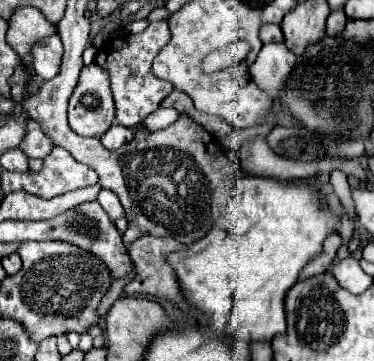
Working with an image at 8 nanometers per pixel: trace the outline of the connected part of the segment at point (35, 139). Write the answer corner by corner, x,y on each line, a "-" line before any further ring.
29,119
27,125
25,125
25,135
23,135
23,139
21,139
19,149
21,149
25,155
43,159
43,157
51,151
51,147
53,147
53,143
51,143
49,137
43,135
39,123
33,121
33,119

